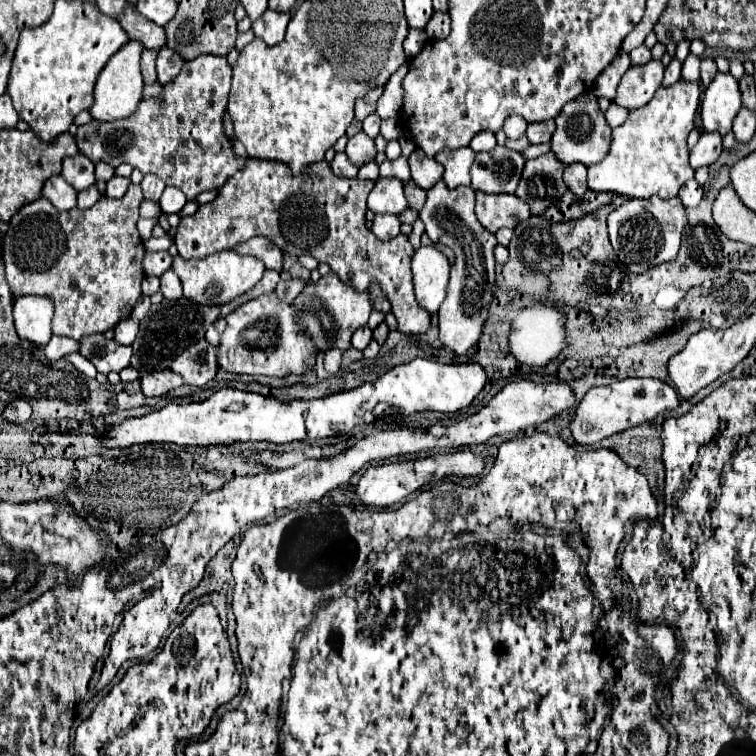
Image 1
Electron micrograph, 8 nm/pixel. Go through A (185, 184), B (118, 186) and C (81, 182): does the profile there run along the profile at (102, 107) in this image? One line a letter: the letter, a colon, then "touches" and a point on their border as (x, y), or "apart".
A: touches (118, 118)
B: apart
C: apart

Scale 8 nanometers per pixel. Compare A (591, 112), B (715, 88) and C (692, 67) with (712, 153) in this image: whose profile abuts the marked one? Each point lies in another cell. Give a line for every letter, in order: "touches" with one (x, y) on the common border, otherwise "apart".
A: apart
B: touches (713, 131)
C: apart

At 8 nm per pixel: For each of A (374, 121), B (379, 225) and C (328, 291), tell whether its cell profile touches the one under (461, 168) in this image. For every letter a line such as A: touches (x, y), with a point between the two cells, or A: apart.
A: apart
B: apart
C: apart

